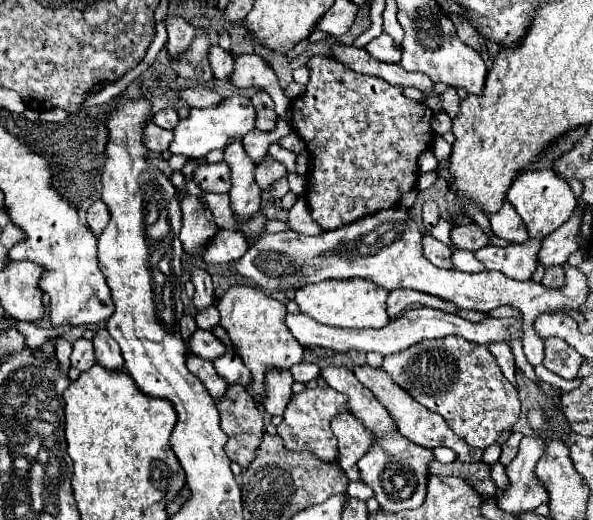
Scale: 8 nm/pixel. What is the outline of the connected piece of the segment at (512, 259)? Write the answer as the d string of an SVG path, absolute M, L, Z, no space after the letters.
M527 240L525 244L509 244L505 248L483 246L475 252L475 256L487 270L503 272L513 280L529 280L537 268L539 248L541 240Z

